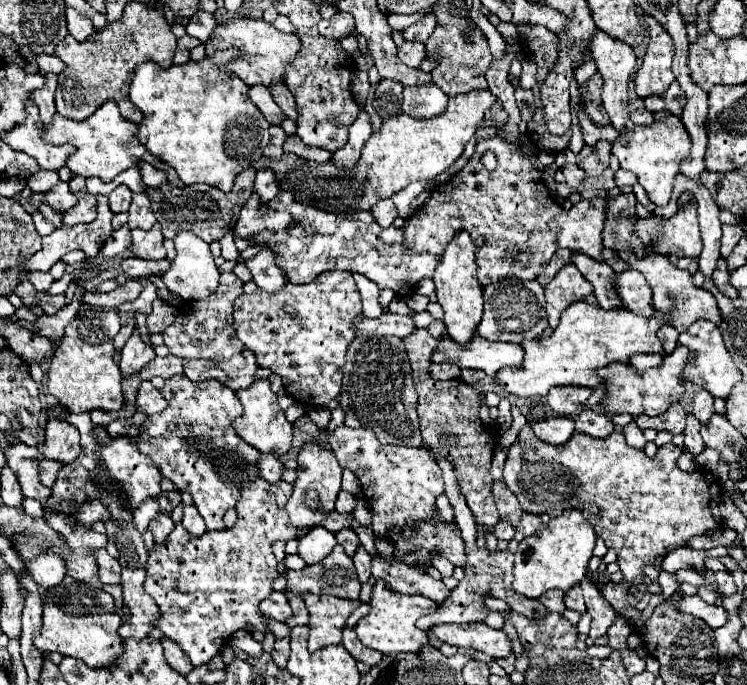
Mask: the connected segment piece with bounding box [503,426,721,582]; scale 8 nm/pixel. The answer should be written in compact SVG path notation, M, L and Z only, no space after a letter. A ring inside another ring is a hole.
M525 426L513 446L507 452L503 482L507 488L517 496L521 508L529 514L549 514L551 518L561 516L567 508L579 508L581 500L577 500L577 482L585 488L585 496L589 496L589 502L599 508L597 516L593 516L593 528L599 538L603 538L607 548L613 548L617 552L617 564L623 572L623 582L633 582L635 578L645 578L643 566L655 564L657 558L665 556L665 552L675 550L689 542L693 536L711 534L715 528L721 526L721 512L719 506L711 500L709 494L709 480L705 478L701 468L693 472L685 472L677 466L679 456L683 454L683 448L675 444L665 444L657 450L653 458L649 458L643 450L631 448L625 442L625 436L621 432L611 432L607 438L589 438L585 434L573 434L569 442L561 446L553 446L547 442L541 442L529 426ZM595 462L595 482L603 482L603 494L597 494L593 500L593 480L589 480L589 468L593 468Z

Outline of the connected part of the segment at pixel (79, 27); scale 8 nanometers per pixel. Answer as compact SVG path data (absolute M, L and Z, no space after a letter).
M67 8L67 28L69 28L69 34L81 42L87 40L87 36L95 32L93 22L87 16L79 14L75 8Z

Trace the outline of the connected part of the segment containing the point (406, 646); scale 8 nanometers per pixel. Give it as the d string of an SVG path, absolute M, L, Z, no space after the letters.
M377 580L371 592L371 612L357 622L355 632L367 648L379 650L385 656L397 656L401 652L417 652L427 644L427 632L417 628L415 622L417 618L425 614L433 614L435 610L437 610L437 604L433 604L433 600L425 596L397 594L389 590L389 586L383 580Z

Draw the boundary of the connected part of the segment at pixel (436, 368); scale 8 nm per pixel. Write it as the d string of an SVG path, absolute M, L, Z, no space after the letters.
M431 364L429 368L431 376L437 380L451 380L451 378L459 378L461 370L455 364Z

